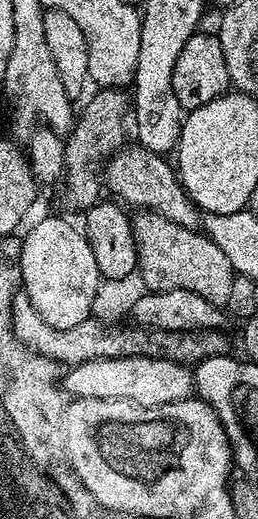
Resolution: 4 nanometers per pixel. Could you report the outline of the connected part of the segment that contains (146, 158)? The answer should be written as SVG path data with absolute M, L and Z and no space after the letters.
M123 145L122 149L117 150L111 158L105 159L105 189L111 190L115 194L111 195L115 199L121 200L127 207L147 208L149 211L172 220L172 224L180 224L184 228L193 230L199 225L200 211L194 201L186 195L182 183L178 181L175 167L171 163L169 166L166 161L165 157L154 154L151 150L145 150L140 145Z

